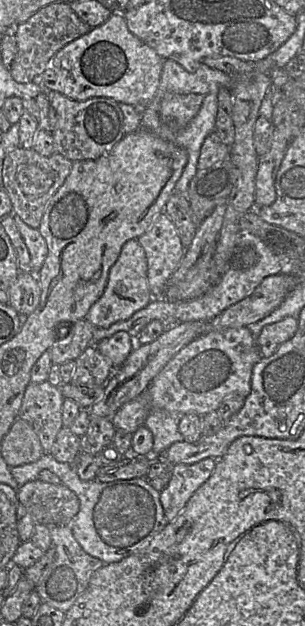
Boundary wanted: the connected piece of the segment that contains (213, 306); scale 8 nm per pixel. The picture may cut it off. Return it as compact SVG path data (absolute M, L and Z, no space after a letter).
M240 230L238 247L243 246L252 247L259 256L258 262L252 268L242 270L236 267L229 267L215 285L196 299L178 302L170 302L164 298L152 299L149 304L136 311L130 318L118 321L108 328L94 328L91 344L96 345L102 339L108 338L118 331L126 331L131 337L135 337L152 320L164 322L167 327L190 321L209 322L228 307L250 296L266 277L283 273L288 268L288 263L276 256L259 237L249 231Z

